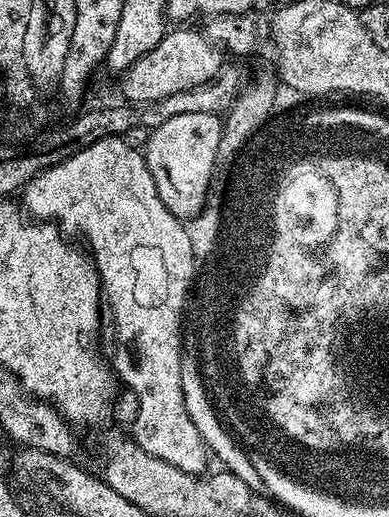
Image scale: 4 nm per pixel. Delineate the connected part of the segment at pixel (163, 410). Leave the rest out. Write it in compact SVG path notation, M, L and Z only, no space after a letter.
M123 137L102 139L93 145L89 145L89 149L81 149L81 153L73 153L73 157L45 169L40 175L29 180L26 187L22 188L21 196L23 195L23 199L21 198L21 203L26 214L32 220L50 221L62 228L68 236L75 237L75 234L79 234L87 242L85 247L99 274L101 295L106 306L107 303L111 306L111 323L115 326L116 347L111 351L111 359L109 355L109 363L116 376L122 382L124 379L131 386L132 393L139 398L139 404L135 407L135 432L133 432L135 443L141 445L141 449L145 449L145 453L153 453L153 457L161 457L161 461L169 461L169 465L177 465L177 469L181 469L185 473L201 475L208 470L207 457L209 458L209 450L201 437L201 433L197 431L197 426L193 425L193 420L189 417L189 410L186 409L185 405L185 394L182 393L181 381L184 308L188 304L195 282L197 247L191 244L191 235L183 228L186 227L184 220L178 219L173 213L169 213L169 209L165 209L165 201L161 201L161 197L157 197L157 185L153 185L153 177L147 168L144 152L140 148L138 151L137 148L130 147L127 142L128 140Z

